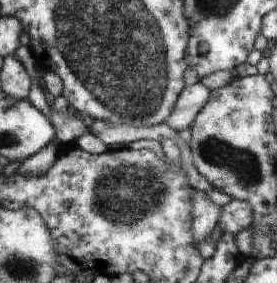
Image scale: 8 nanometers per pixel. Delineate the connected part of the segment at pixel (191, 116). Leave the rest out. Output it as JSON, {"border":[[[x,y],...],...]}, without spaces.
{"border":[[[201,82],[185,86],[184,93],[181,93],[180,99],[176,101],[176,107],[166,124],[171,129],[186,134],[209,102],[209,97],[211,97],[210,90]]]}

